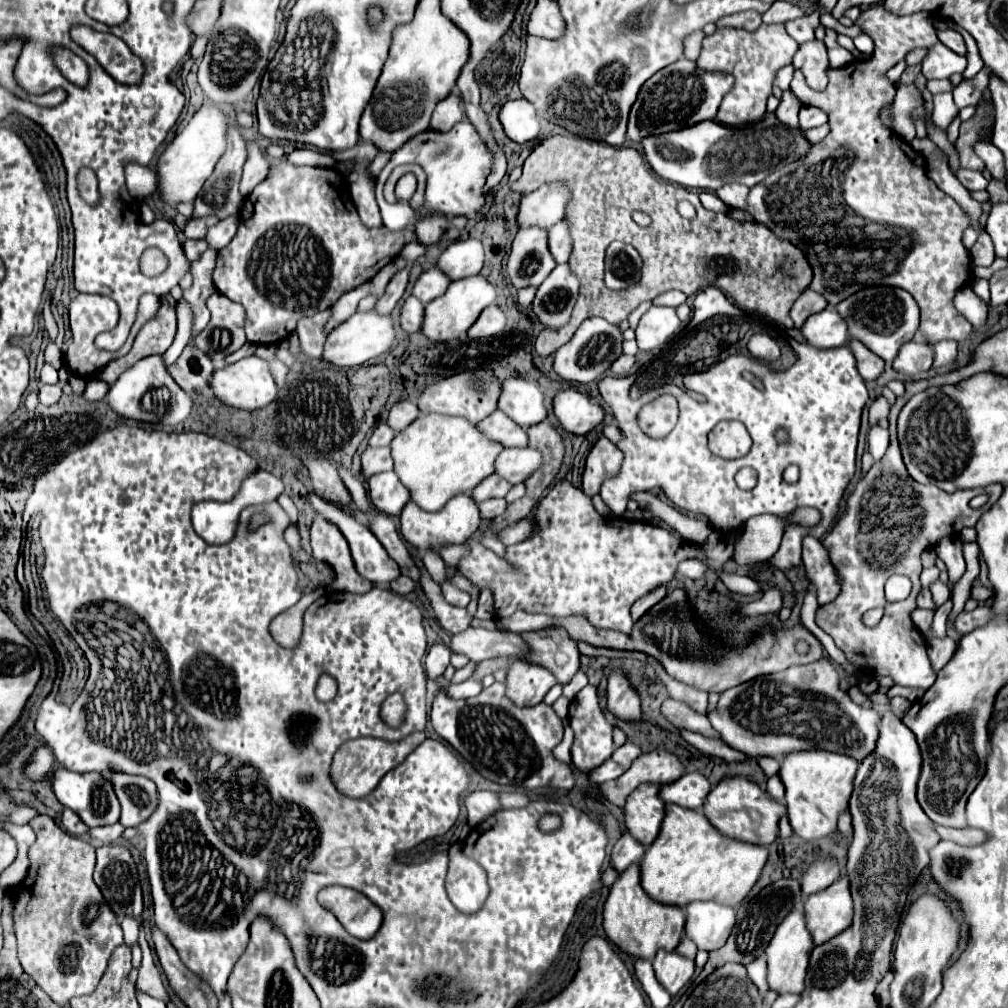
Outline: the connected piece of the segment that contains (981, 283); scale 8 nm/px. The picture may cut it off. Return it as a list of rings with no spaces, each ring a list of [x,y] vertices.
[[[975,279],[973,291],[975,291],[975,295],[979,295],[981,301],[989,303],[989,283],[987,283],[987,279]]]

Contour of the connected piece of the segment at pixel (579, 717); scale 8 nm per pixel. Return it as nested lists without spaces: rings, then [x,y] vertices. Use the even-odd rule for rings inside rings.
[[[587,685],[581,689],[581,693],[573,699],[569,707],[569,725],[575,731],[575,743],[571,747],[573,755],[573,765],[579,771],[593,771],[595,767],[603,765],[607,759],[611,759],[615,745],[613,745],[613,723],[605,719],[603,709],[599,707],[599,697],[597,697],[597,687]]]

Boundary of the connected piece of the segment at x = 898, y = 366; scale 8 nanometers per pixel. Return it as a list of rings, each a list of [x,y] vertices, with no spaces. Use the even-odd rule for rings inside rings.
[[[907,343],[901,347],[897,359],[893,361],[893,369],[907,379],[923,379],[931,369],[933,351],[929,343]]]

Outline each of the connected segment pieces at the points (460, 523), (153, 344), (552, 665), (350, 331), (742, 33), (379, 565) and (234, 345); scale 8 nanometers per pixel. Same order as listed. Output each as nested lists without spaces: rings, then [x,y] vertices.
[[[461,493],[455,495],[453,499],[447,501],[447,505],[437,511],[437,513],[429,513],[425,509],[421,509],[417,503],[409,501],[403,511],[401,511],[401,535],[415,547],[415,549],[425,549],[431,547],[433,551],[437,551],[441,545],[447,543],[465,543],[481,525],[481,513],[477,509],[477,503],[473,501],[473,497],[469,493]]]
[[[169,293],[163,295],[161,299],[163,307],[159,309],[159,315],[151,323],[145,323],[145,327],[139,331],[131,353],[123,359],[117,359],[115,363],[109,363],[101,371],[101,379],[105,379],[109,385],[113,385],[119,379],[119,375],[125,373],[129,367],[133,367],[137,361],[151,355],[161,355],[171,347],[177,333],[177,313],[175,313],[177,301]]]
[[[563,627],[531,631],[525,633],[523,639],[527,639],[527,643],[531,643],[531,651],[535,651],[535,659],[531,663],[539,663],[553,671],[559,683],[569,683],[579,671],[577,641],[571,639]]]
[[[377,309],[357,311],[353,317],[343,321],[329,333],[323,359],[337,367],[359,367],[369,359],[375,359],[381,353],[389,351],[393,343],[395,343],[395,327],[391,315],[381,315]]]
[[[783,23],[761,25],[757,31],[745,29],[717,29],[713,35],[705,37],[697,67],[705,71],[725,71],[735,77],[735,87],[723,97],[717,113],[719,123],[743,125],[759,121],[765,115],[765,103],[771,95],[771,85],[775,71],[791,63],[791,57],[799,49],[797,41],[791,39]]]
[[[314,492],[307,494],[307,501],[319,513],[323,513],[325,517],[329,517],[339,527],[339,531],[345,535],[345,539],[349,543],[349,549],[351,549],[351,555],[355,559],[355,567],[357,567],[357,571],[365,579],[369,579],[373,583],[391,583],[391,581],[395,581],[401,575],[399,573],[399,565],[387,555],[387,551],[383,551],[383,545],[375,539],[375,535],[371,535],[369,527],[365,527],[363,523],[359,523],[355,517],[347,515],[343,509],[339,509],[335,505],[323,501]]]
[[[219,293],[207,299],[207,307],[211,311],[211,321],[207,329],[195,337],[195,345],[199,345],[201,351],[207,351],[217,367],[223,367],[221,357],[241,349],[247,343],[245,309]]]

